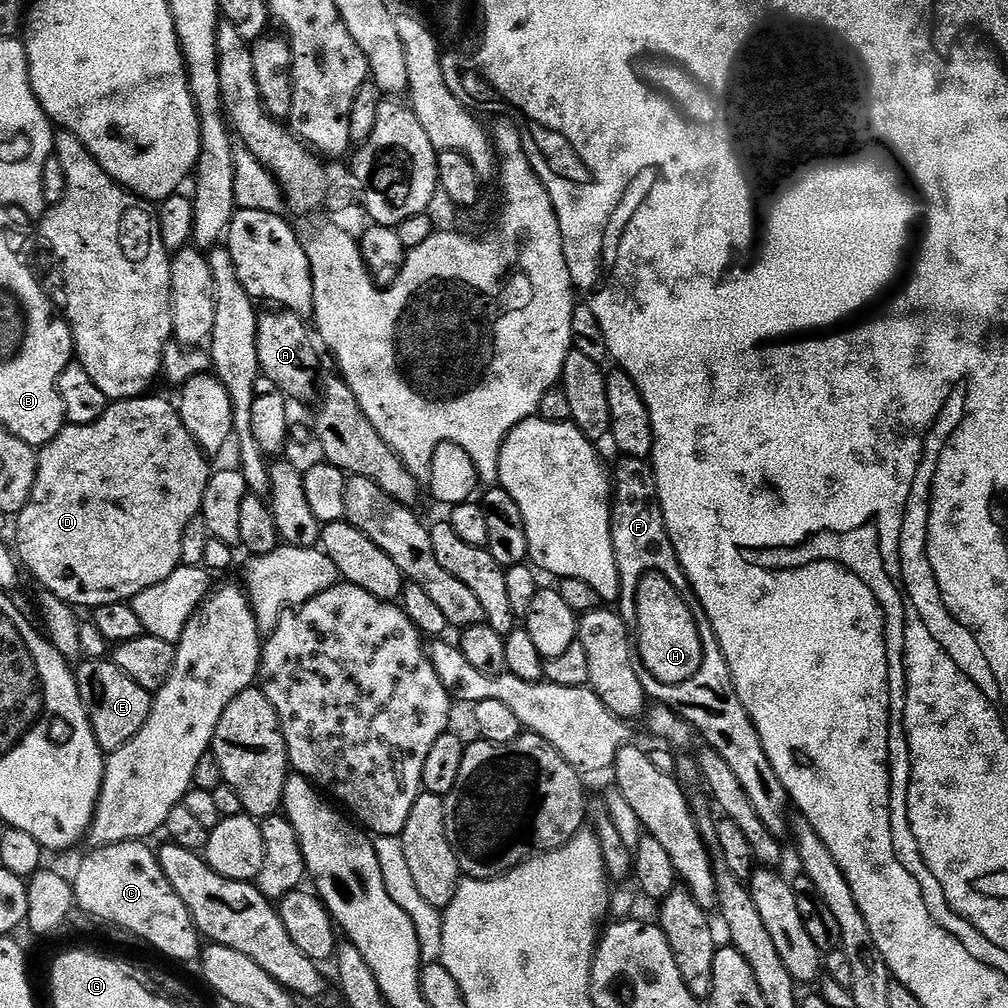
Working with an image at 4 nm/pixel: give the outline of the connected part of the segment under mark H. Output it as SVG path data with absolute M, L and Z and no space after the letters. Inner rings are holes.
M648 572L639 580L636 590L634 626L638 658L651 679L666 685L678 685L693 677L701 669L704 657L695 611L690 610L684 598L660 572Z

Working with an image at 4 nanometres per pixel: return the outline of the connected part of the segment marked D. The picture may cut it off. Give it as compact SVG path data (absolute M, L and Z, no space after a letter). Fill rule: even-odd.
M145 394L143 396L135 396L133 400L118 400L112 403L109 403L105 412L102 414L97 421L90 422L88 425L74 425L68 424L60 431L60 433L54 437L52 441L44 445L43 448L39 449L38 459L36 462L36 481L32 487L32 496L28 500L28 504L19 514L15 517L14 520L14 530L16 526L16 544L14 543L14 552L18 557L19 563L25 568L28 567L28 572L41 584L41 589L44 592L52 592L60 599L62 602L75 606L77 609L87 608L87 610L93 610L102 606L110 606L111 603L120 603L131 601L133 596L142 594L142 590L146 590L150 586L158 586L158 582L162 582L166 578L170 578L170 574L174 574L176 568L181 567L181 558L182 554L182 542L183 534L186 530L186 526L189 522L194 519L197 519L198 513L200 512L200 507L204 501L204 495L206 494L206 486L208 485L208 478L210 475L210 467L206 461L205 453L201 451L199 445L196 444L196 440L187 432L186 426L180 422L174 423L175 425L172 428L172 418L174 422L174 404L173 401L163 400L160 396L152 396L153 394Z

